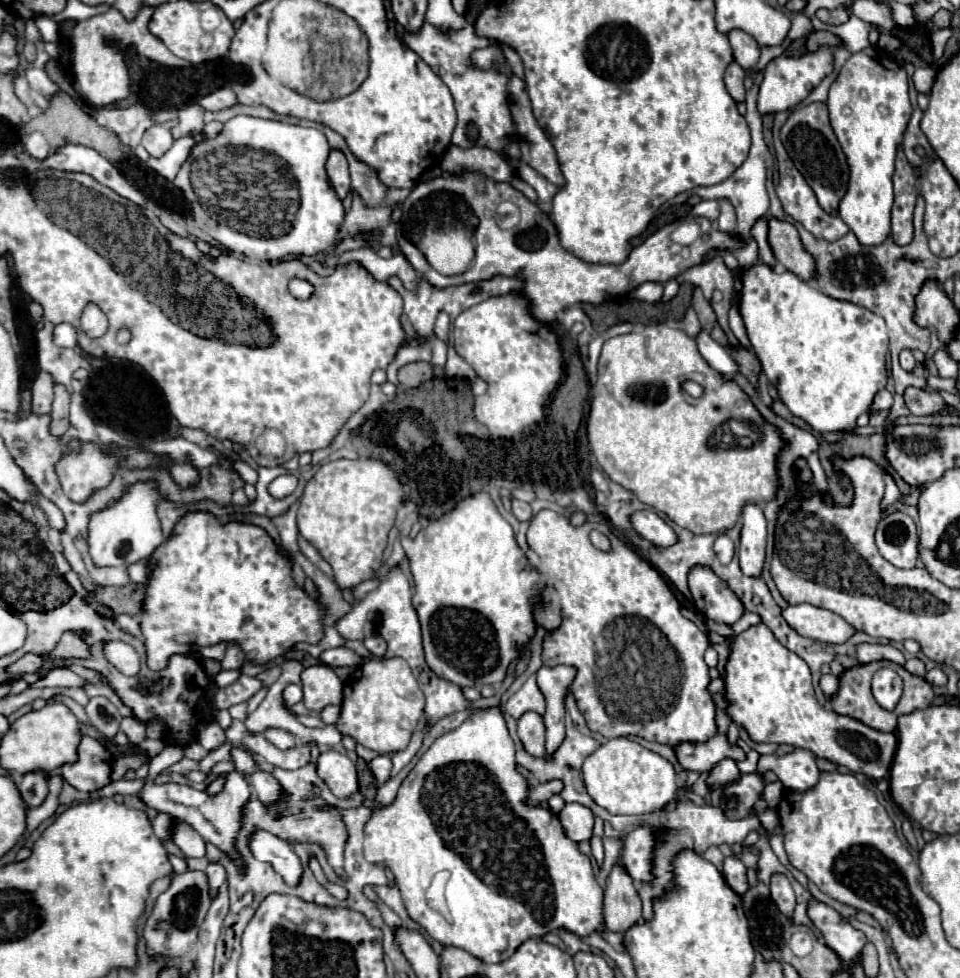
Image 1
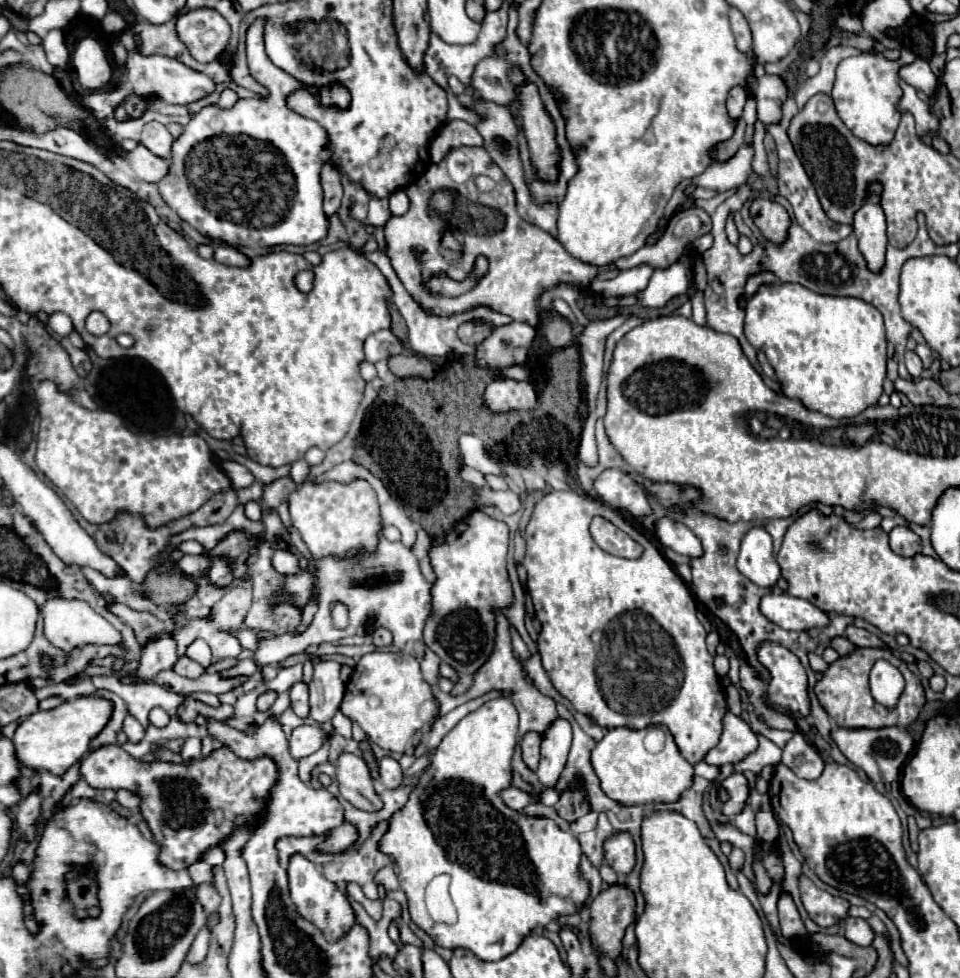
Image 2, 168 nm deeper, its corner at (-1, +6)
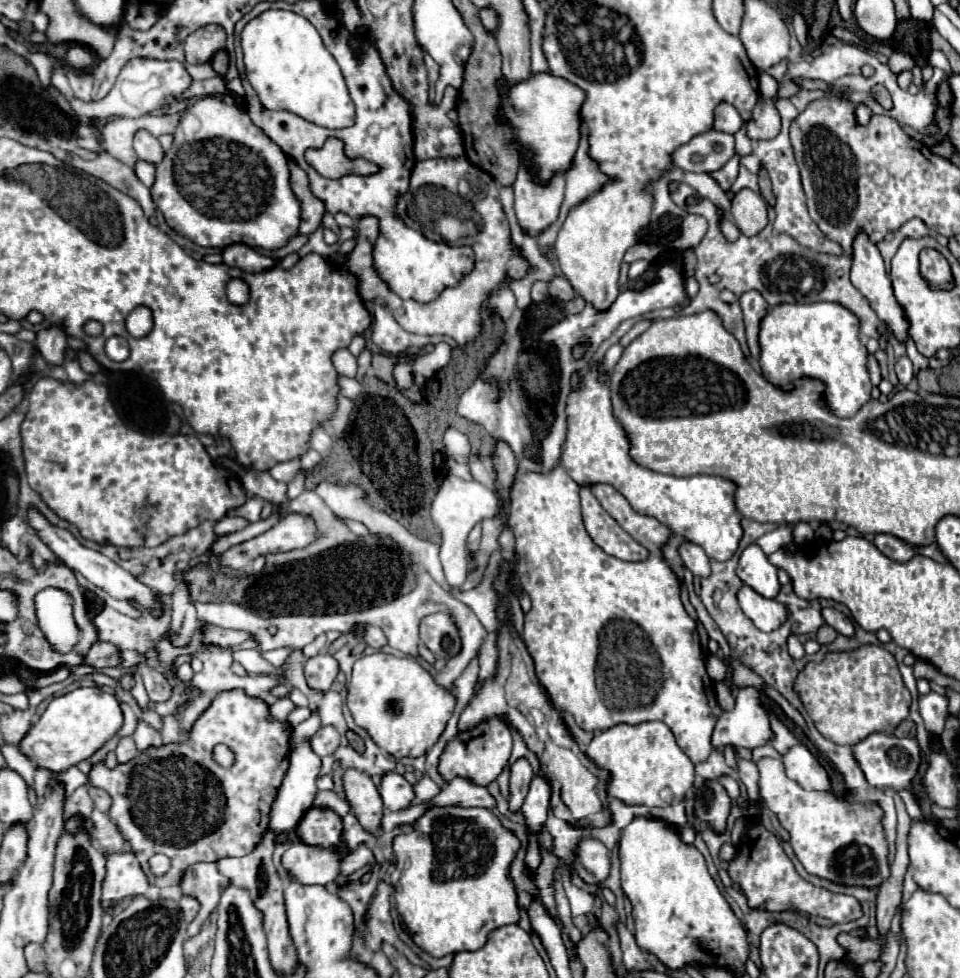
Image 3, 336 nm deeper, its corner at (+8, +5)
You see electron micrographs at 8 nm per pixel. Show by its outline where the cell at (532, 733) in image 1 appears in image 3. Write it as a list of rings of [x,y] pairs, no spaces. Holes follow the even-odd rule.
[[[519,758],[515,764],[511,764],[511,796],[509,796],[511,810],[521,808],[523,798],[527,796],[531,778],[533,778],[533,768],[527,758]]]

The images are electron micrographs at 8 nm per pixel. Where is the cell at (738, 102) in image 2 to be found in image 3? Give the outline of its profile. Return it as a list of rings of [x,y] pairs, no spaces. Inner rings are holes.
[[[721,102],[715,108],[715,124],[713,124],[715,130],[727,132],[727,134],[735,134],[741,128],[741,124],[743,124],[743,120],[741,120],[739,112],[731,104]]]

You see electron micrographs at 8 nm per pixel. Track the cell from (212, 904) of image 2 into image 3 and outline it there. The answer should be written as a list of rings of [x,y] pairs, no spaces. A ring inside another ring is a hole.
[[[183,896],[181,898],[181,910],[183,910],[183,916],[187,922],[191,922],[197,914],[199,914],[199,900],[193,898],[193,896]]]

